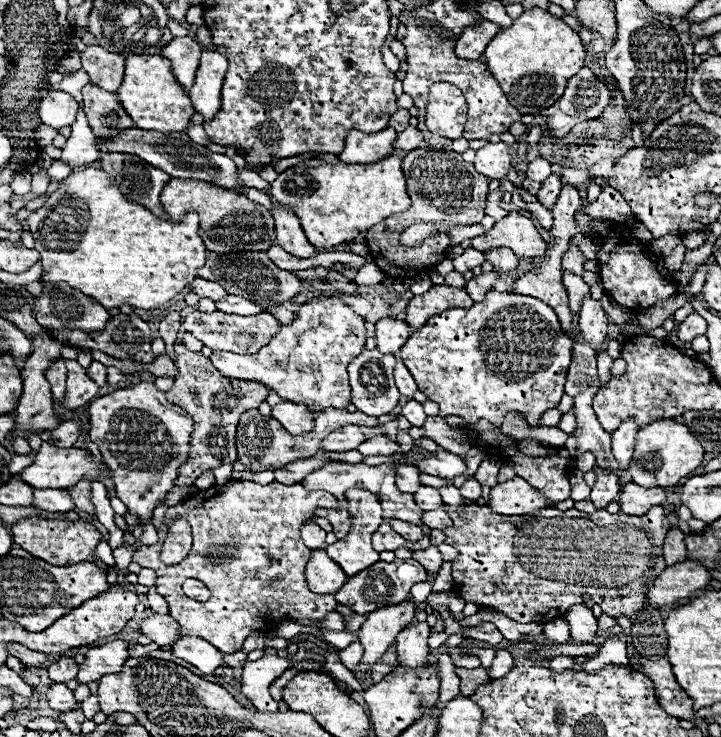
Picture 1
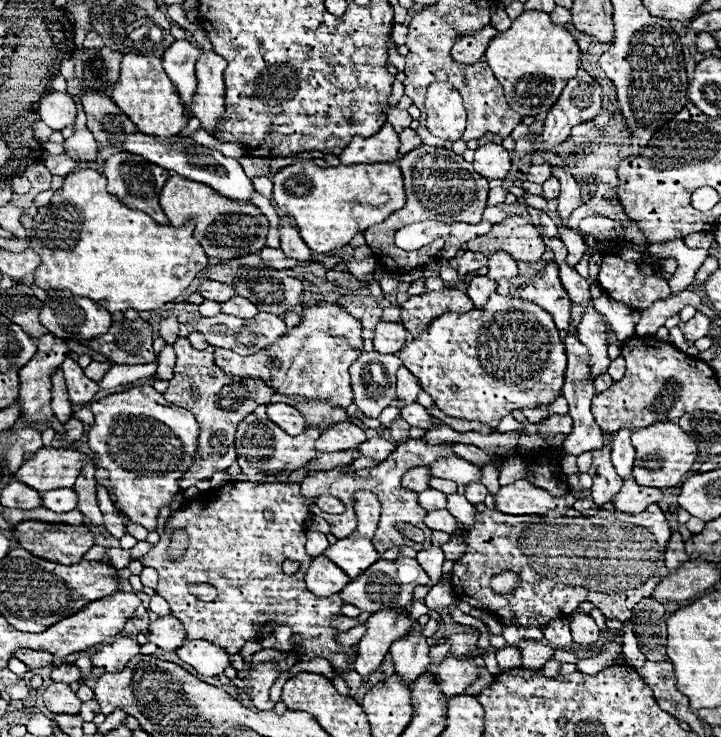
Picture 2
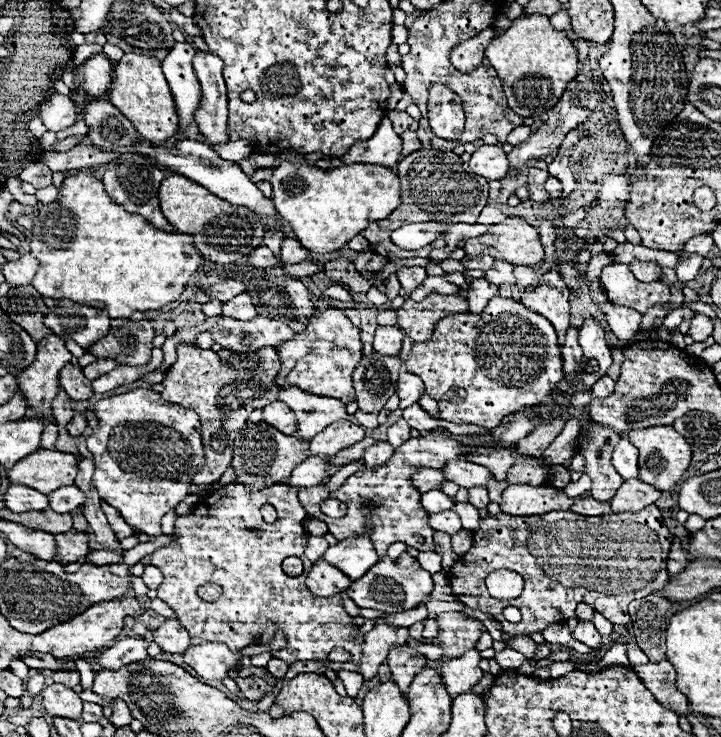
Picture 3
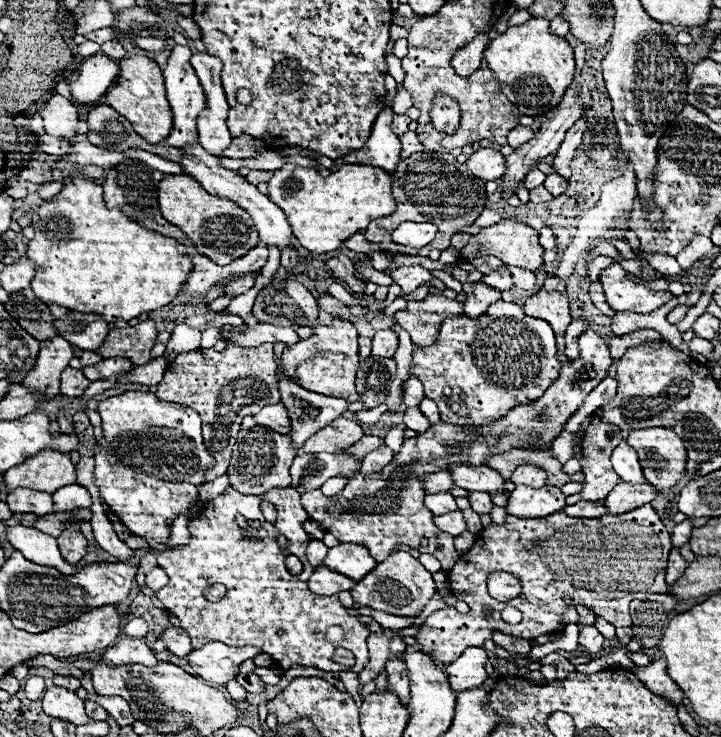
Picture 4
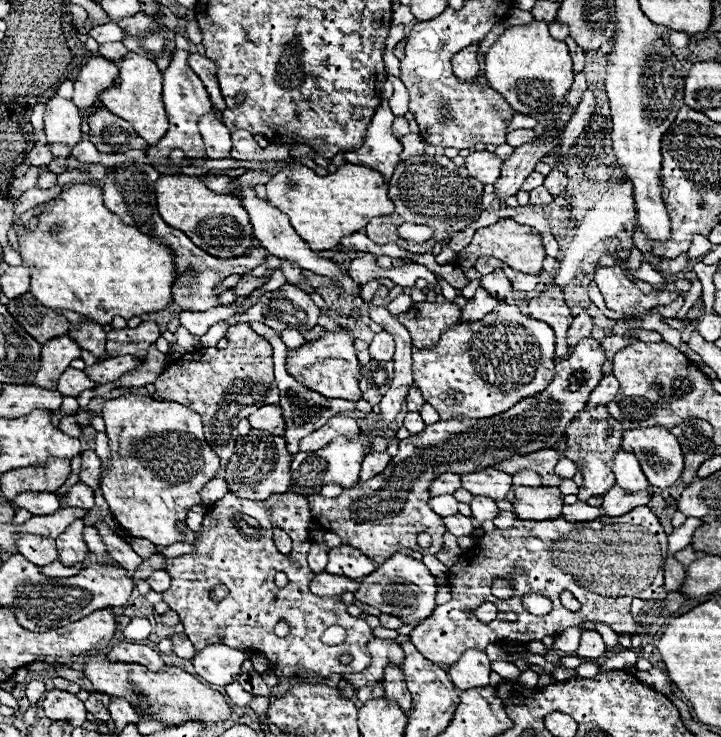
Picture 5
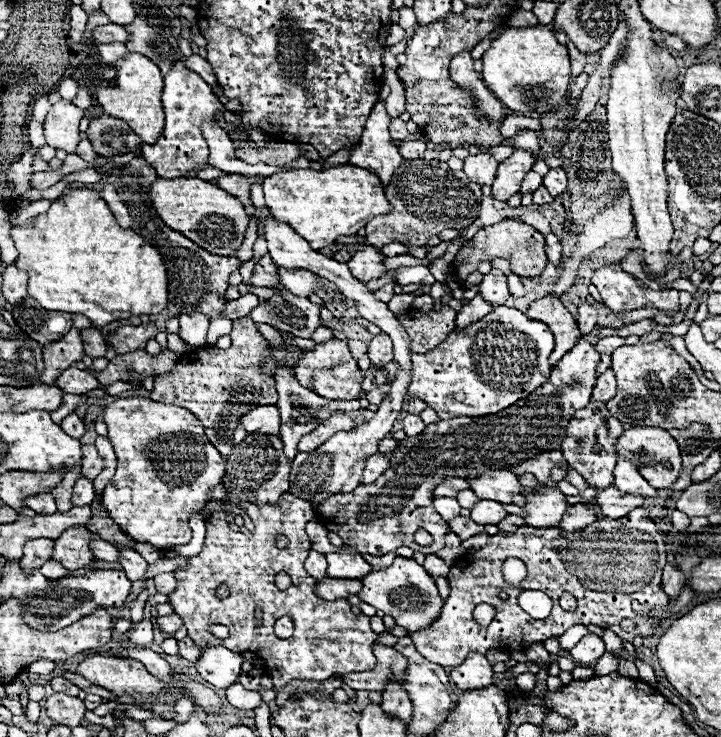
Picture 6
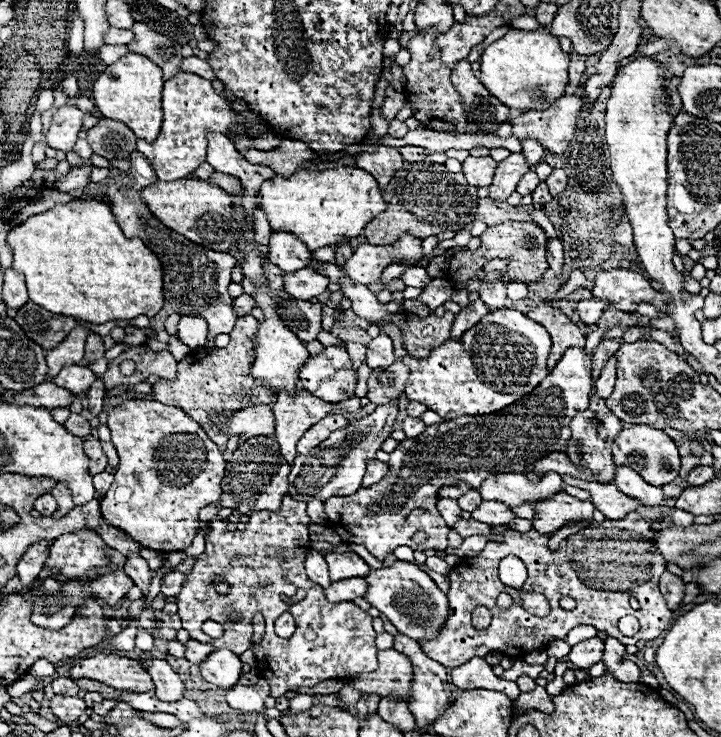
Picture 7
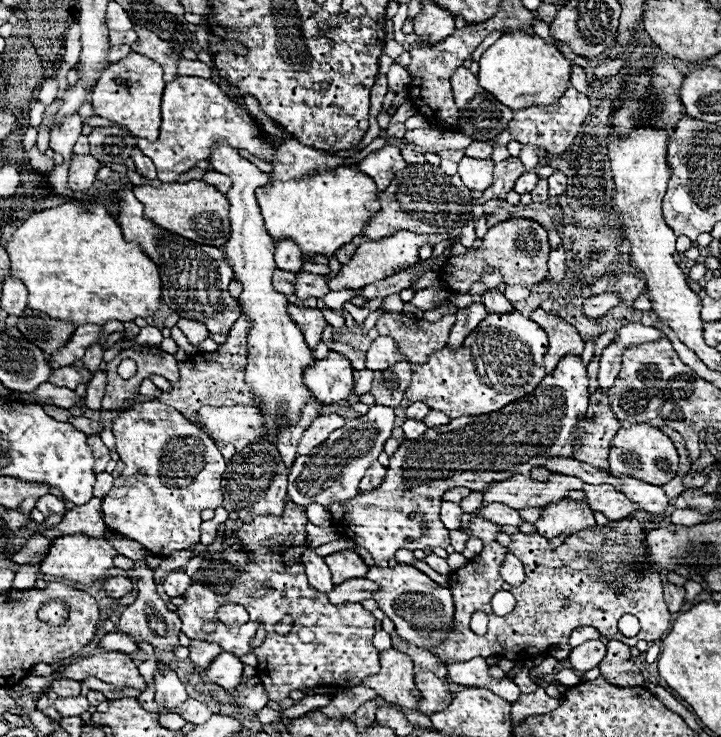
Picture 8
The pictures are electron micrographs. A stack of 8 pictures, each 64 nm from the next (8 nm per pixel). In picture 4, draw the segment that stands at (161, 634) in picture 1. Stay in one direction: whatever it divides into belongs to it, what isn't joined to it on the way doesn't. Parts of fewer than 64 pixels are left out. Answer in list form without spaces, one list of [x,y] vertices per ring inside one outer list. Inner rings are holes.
[[[170,626],[168,630],[164,630],[164,634],[160,636],[162,642],[166,642],[168,650],[180,658],[186,658],[190,652],[192,652],[192,644],[190,644],[190,638],[188,634],[182,630],[182,628],[174,628]]]

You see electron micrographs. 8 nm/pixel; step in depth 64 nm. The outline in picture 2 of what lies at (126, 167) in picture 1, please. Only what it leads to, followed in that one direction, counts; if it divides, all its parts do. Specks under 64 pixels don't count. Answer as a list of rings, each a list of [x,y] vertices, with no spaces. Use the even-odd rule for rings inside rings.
[[[120,152],[120,154],[114,154],[114,156],[106,158],[104,176],[108,180],[108,192],[112,192],[122,204],[126,204],[132,210],[146,212],[158,224],[168,224],[168,218],[164,216],[164,212],[162,212],[162,208],[158,204],[158,194],[160,194],[164,182],[168,180],[170,172],[166,172],[164,168],[160,168],[156,164],[150,164],[148,160],[144,160],[138,154]]]

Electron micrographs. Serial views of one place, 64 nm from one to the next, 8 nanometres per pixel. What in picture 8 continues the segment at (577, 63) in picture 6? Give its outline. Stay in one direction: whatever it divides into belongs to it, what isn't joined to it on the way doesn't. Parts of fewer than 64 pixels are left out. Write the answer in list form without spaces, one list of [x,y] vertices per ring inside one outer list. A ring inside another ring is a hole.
[[[572,64],[572,78],[570,78],[570,86],[574,86],[574,88],[576,88],[578,92],[582,92],[582,94],[586,94],[586,92],[588,92],[588,86],[590,86],[588,76],[586,76],[584,68],[582,68],[582,66],[578,66],[578,64]]]

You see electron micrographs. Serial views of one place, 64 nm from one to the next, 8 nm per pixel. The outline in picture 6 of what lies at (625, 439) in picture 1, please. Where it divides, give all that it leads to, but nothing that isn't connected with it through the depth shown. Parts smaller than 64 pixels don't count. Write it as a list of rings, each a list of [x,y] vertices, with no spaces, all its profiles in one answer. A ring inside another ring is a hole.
[[[618,458],[616,462],[616,470],[614,470],[614,486],[618,490],[622,490],[624,494],[636,494],[636,496],[644,496],[644,498],[658,498],[660,490],[652,488],[642,476],[640,472],[634,468],[632,462]]]

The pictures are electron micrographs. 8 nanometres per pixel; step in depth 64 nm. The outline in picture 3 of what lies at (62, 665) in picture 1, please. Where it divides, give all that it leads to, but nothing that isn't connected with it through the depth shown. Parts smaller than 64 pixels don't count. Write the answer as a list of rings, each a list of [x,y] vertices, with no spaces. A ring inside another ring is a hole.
[[[60,670],[60,672],[54,672],[52,674],[52,680],[56,684],[64,684],[68,688],[74,688],[80,684],[80,674],[78,672],[72,672],[72,670]]]

